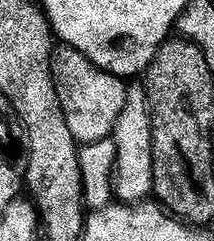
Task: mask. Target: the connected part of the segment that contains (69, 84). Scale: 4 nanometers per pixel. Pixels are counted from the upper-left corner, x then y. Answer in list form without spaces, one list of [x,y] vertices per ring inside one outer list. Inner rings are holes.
[[[53,45],[49,48],[47,77],[52,96],[55,97],[55,105],[59,105],[59,113],[63,113],[67,133],[71,133],[74,143],[78,145],[93,143],[110,134],[111,124],[119,107],[118,80],[114,76],[99,69],[99,65],[87,61],[87,57],[66,47]]]

